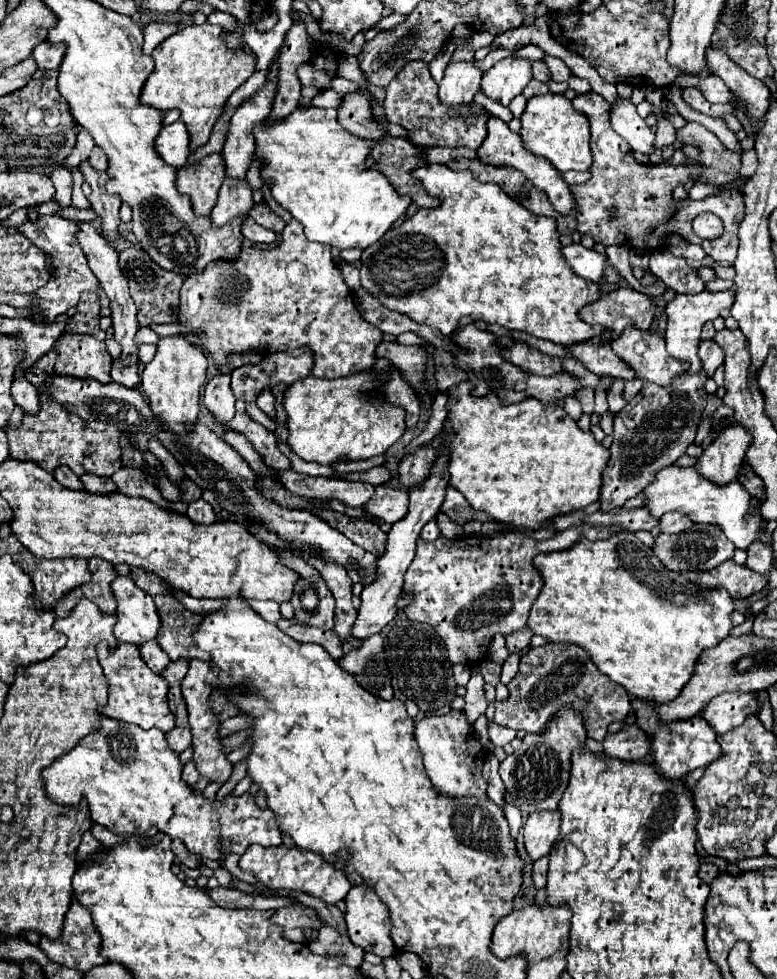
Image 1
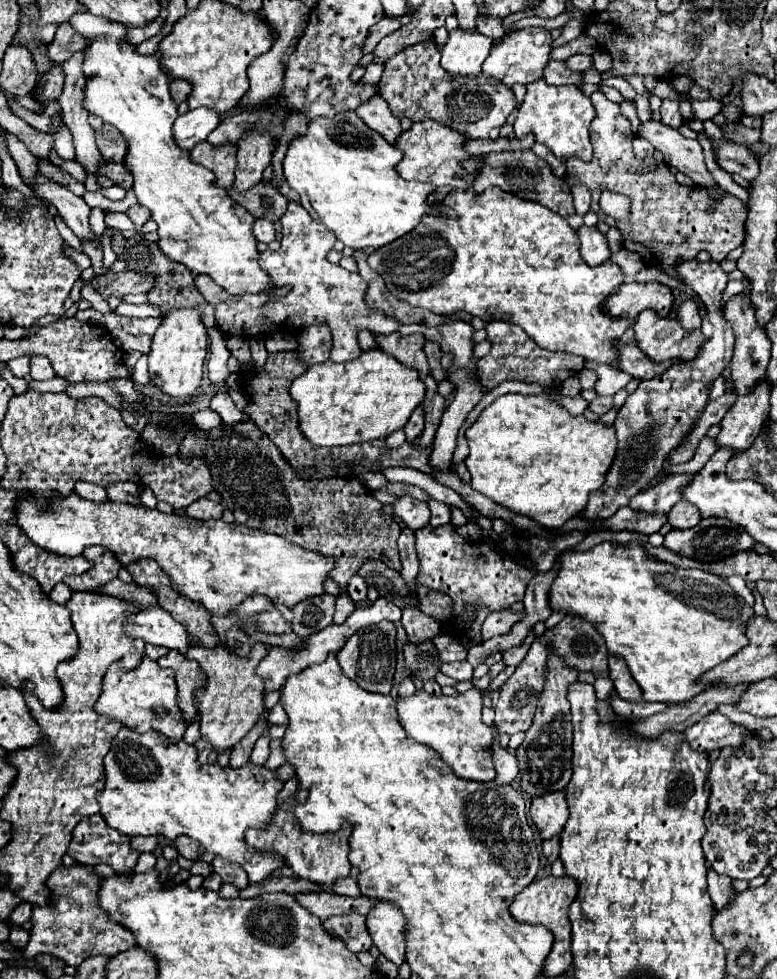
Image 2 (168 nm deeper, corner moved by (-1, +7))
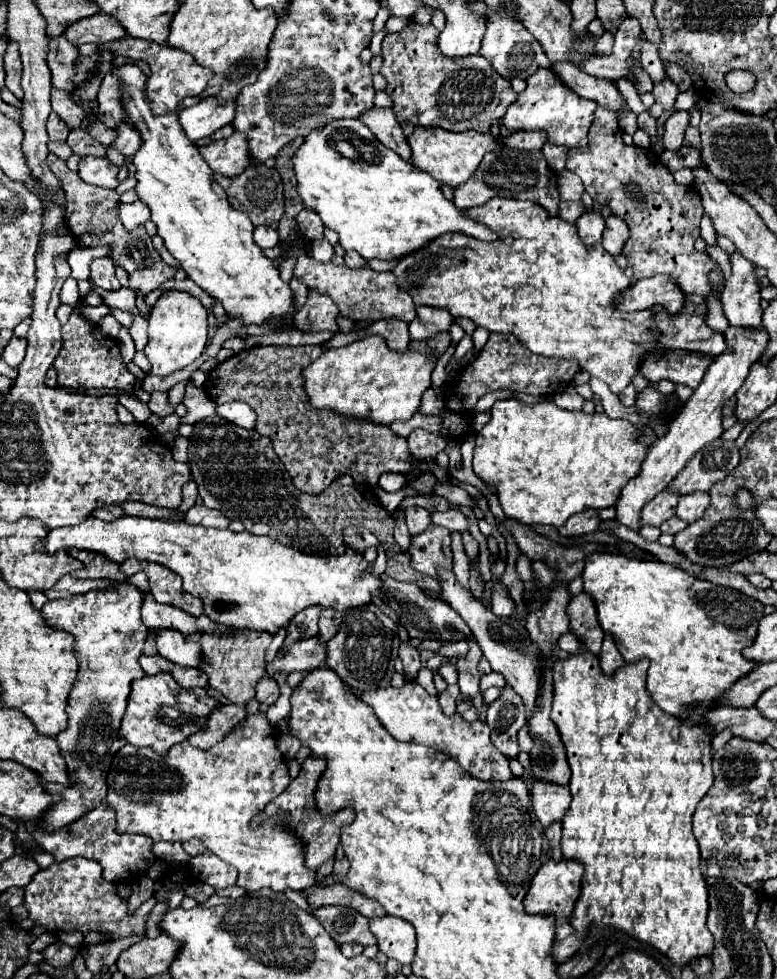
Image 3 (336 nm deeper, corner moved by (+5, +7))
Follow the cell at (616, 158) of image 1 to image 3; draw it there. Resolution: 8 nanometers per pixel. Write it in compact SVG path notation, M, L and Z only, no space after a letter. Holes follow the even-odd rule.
M601 105L589 129L589 147L569 151L572 153L567 155L567 169L581 177L593 201L601 207L609 207L615 217L627 223L629 239L623 247L623 255L633 267L635 279L663 273L671 277L679 289L685 289L685 293L707 295L711 291L707 273L713 263L707 253L699 253L693 247L703 217L699 193L691 187L677 185L659 157L655 159L653 151L625 145L617 117L613 117L609 109L601 109Z

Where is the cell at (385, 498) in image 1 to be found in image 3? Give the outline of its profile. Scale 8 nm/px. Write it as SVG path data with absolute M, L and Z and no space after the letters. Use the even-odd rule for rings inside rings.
M407 507L405 509L405 523L411 535L417 535L429 527L429 511L423 507Z

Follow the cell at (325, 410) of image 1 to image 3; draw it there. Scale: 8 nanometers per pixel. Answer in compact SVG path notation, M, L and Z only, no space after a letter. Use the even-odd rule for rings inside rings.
M369 335L351 345L325 351L303 369L305 393L313 409L333 409L343 417L367 419L377 425L409 421L419 409L423 391L431 385L435 361L437 357L419 351L395 353L387 349L381 337Z

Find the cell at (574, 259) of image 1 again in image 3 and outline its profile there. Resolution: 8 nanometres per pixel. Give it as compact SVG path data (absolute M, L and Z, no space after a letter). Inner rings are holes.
M583 213L577 223L575 223L577 231L579 231L579 237L583 241L583 245L591 247L591 245L597 245L601 243L601 237L603 237L603 231L605 231L605 219L601 217L601 213Z

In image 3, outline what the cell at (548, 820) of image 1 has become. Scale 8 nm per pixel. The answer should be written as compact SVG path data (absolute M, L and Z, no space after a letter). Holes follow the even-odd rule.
M535 781L531 787L531 805L543 827L561 821L571 805L569 787Z

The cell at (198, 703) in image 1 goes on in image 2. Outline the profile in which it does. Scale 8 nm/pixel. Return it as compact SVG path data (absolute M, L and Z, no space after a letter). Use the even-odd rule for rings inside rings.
M255 643L247 657L239 657L231 653L223 645L207 647L189 647L187 657L195 659L199 667L207 673L207 685L195 693L197 711L201 715L201 735L211 741L217 751L225 751L239 743L245 733L255 725L255 721L265 711L263 705L263 677L255 673L259 661L267 655L269 647L265 643Z

